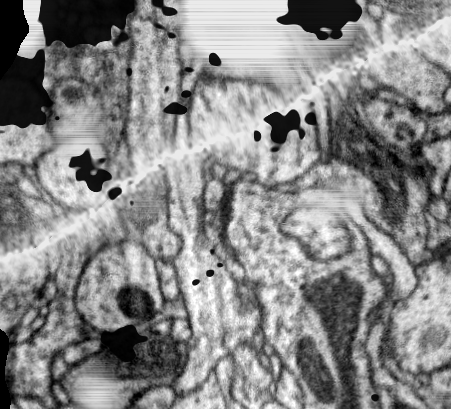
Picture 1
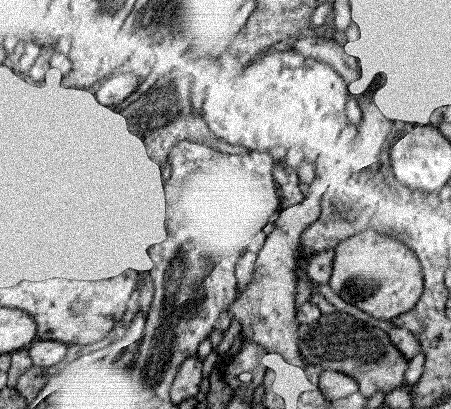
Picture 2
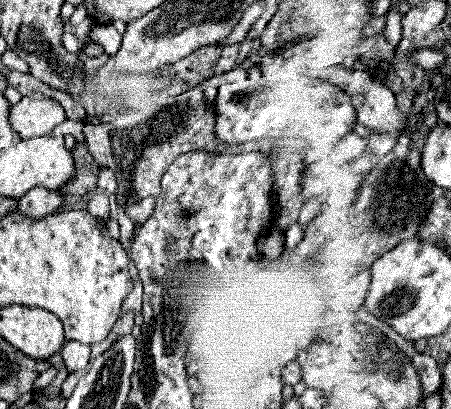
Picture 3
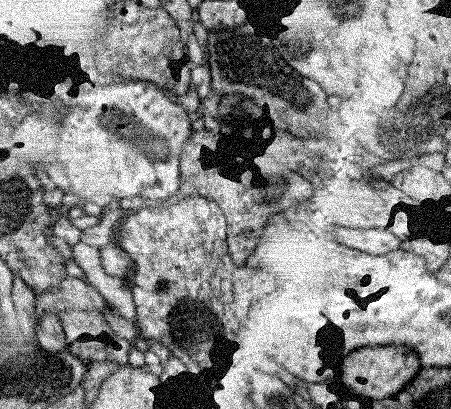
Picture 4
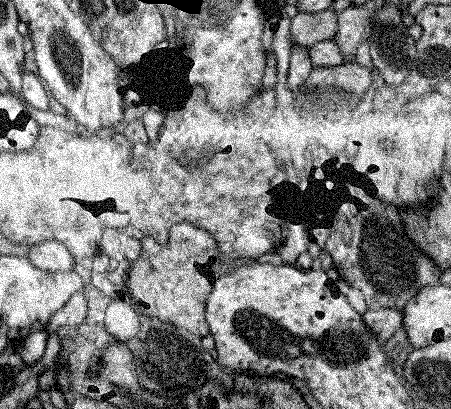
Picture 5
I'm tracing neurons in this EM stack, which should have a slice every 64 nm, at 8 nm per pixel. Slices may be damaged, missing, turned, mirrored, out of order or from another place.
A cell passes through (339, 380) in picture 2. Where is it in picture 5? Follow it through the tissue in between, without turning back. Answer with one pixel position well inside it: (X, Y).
(324, 53)

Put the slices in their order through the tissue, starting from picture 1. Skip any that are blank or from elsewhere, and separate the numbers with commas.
1, 2, 3, 4, 5

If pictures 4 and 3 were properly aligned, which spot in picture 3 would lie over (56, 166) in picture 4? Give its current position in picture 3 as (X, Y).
(358, 145)

